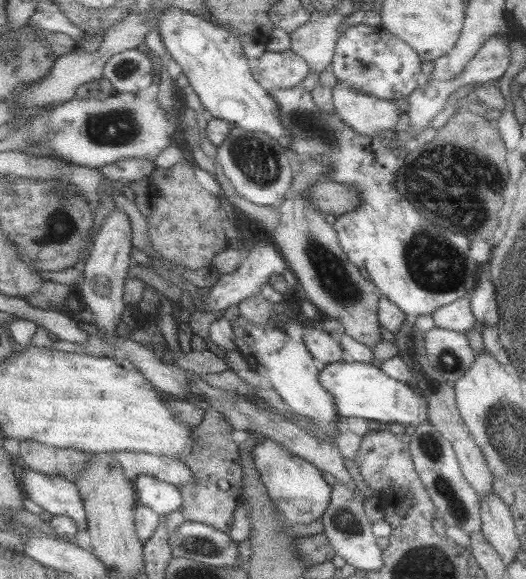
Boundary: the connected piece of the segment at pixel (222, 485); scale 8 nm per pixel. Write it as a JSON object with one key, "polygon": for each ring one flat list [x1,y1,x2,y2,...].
{"polygon":[[209,408,206,419,196,429,196,438,190,453,179,455,177,459,192,471,195,482,179,485,184,503,179,509,188,521,205,523,230,533,235,522,235,509,242,499,244,485,244,466,241,448,234,441,233,425,218,410]]}

